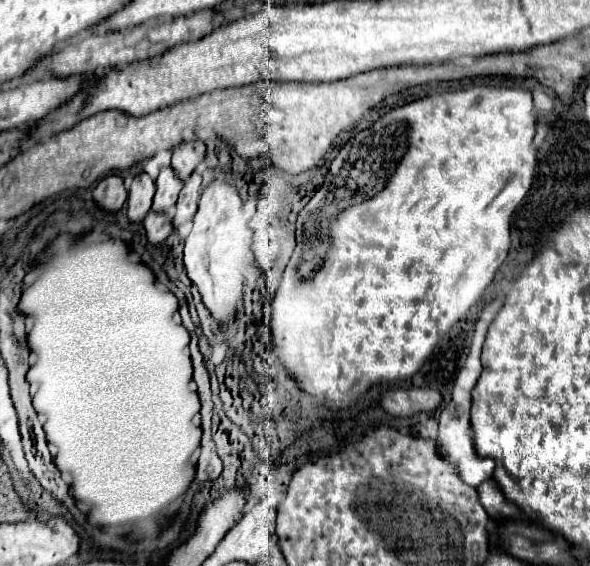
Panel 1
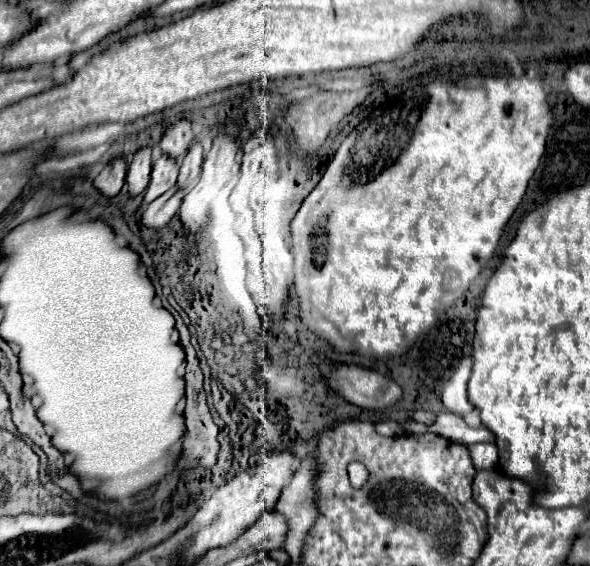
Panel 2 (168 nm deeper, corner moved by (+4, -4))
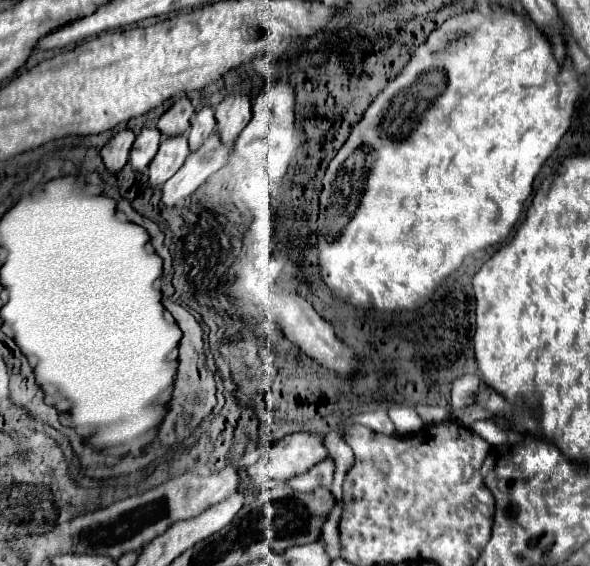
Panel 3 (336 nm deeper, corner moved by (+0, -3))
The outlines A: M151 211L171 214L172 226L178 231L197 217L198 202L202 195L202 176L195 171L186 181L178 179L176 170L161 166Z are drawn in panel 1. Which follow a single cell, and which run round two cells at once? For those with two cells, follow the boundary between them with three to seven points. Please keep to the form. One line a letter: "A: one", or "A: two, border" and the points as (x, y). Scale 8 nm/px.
A: two, border (184, 181), (174, 203), (172, 214)

